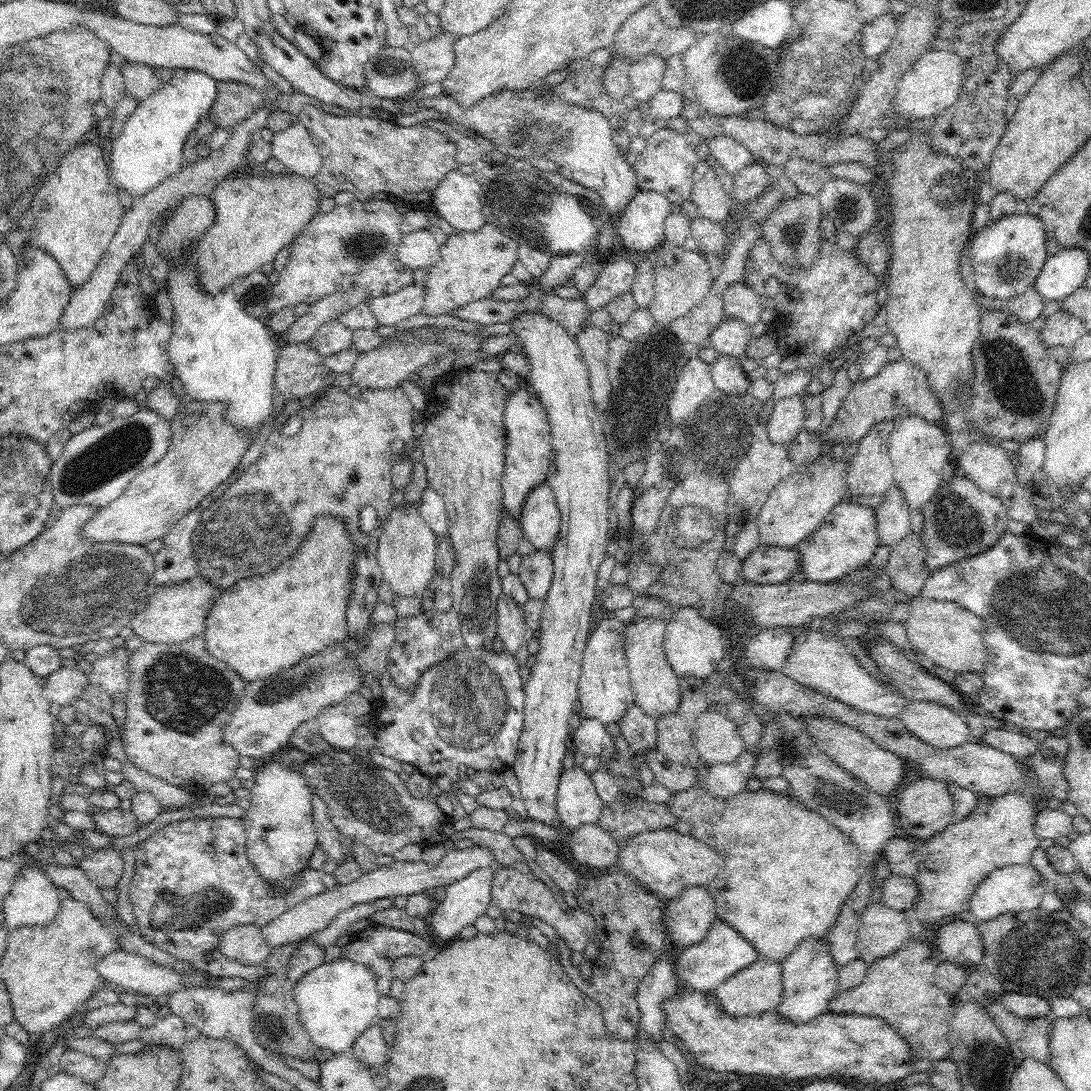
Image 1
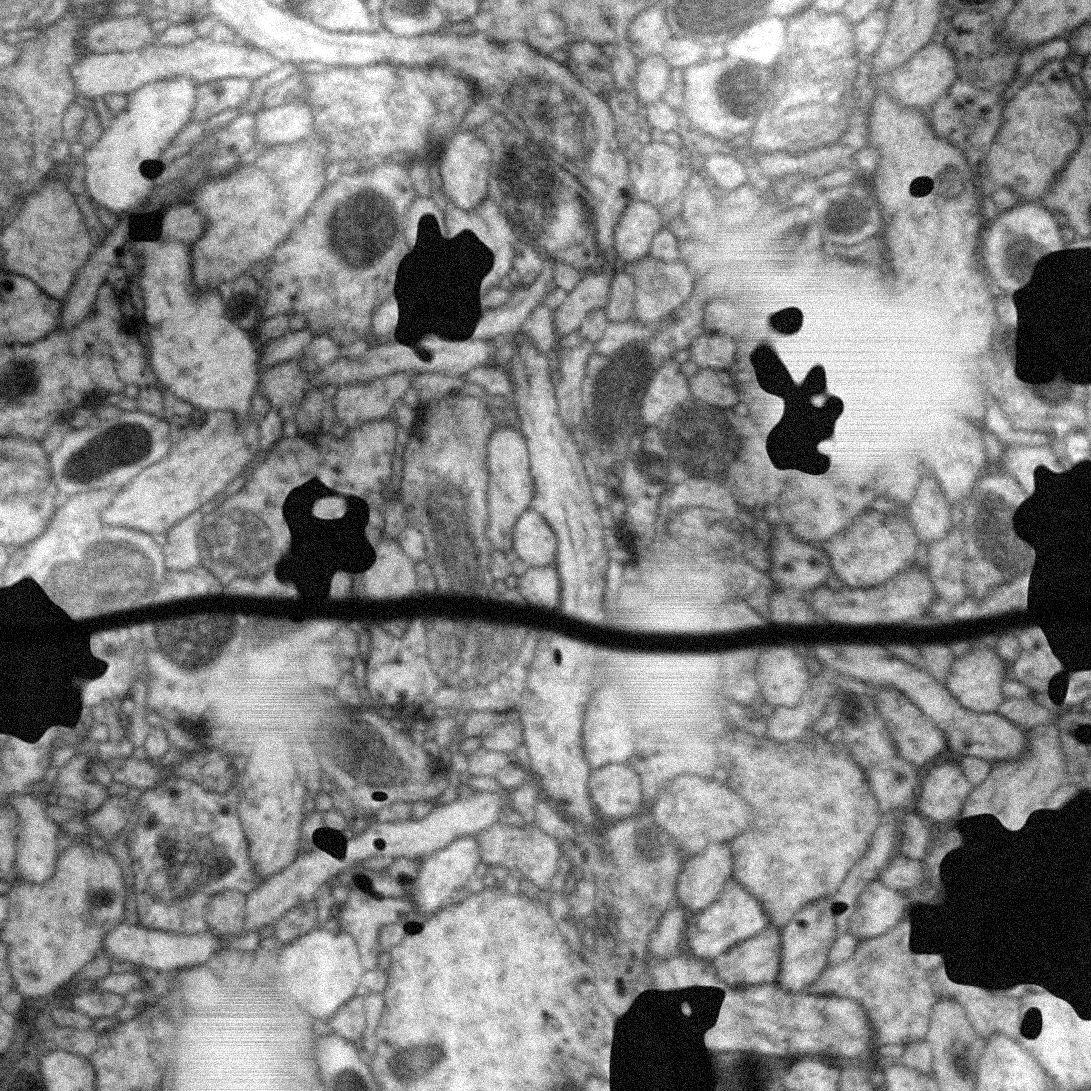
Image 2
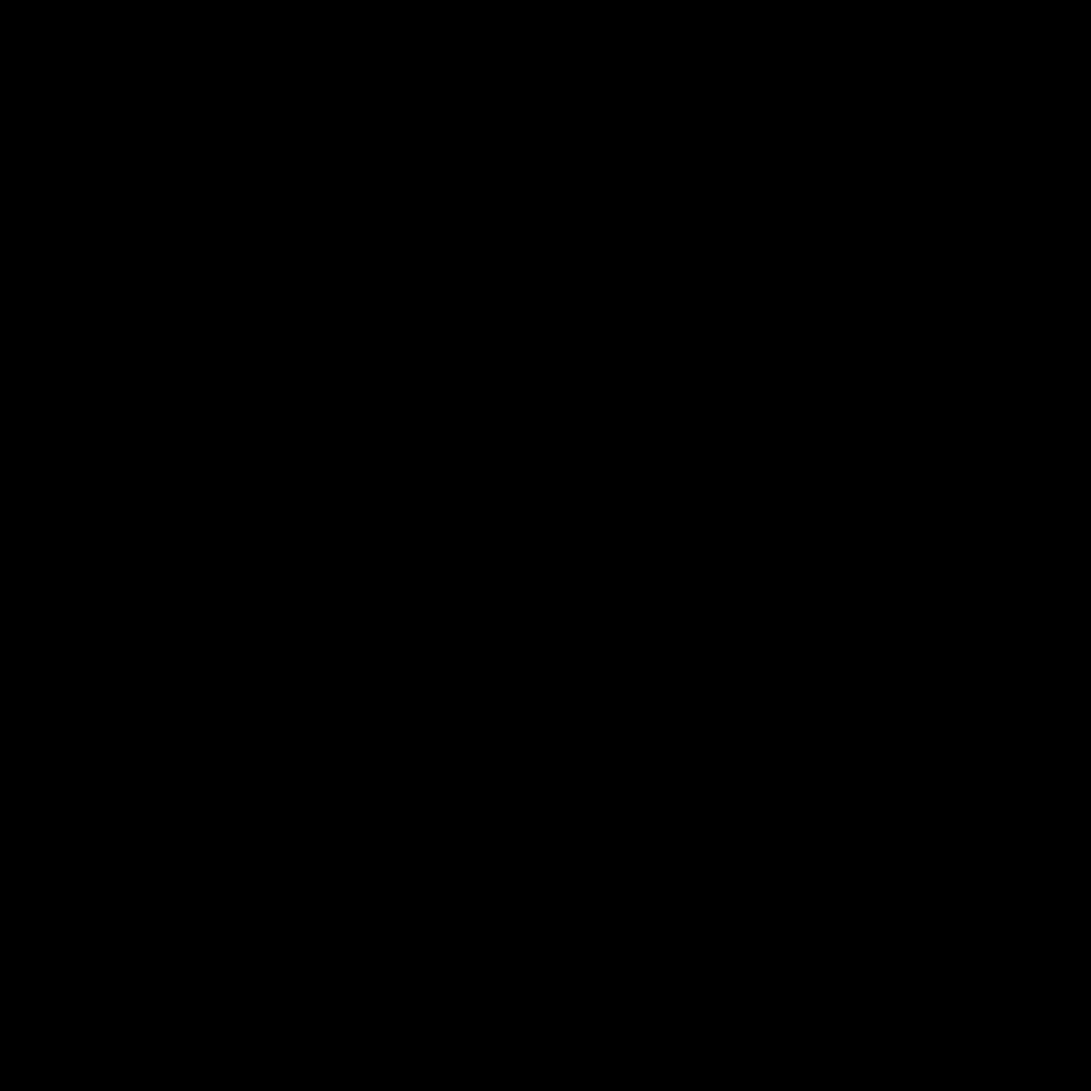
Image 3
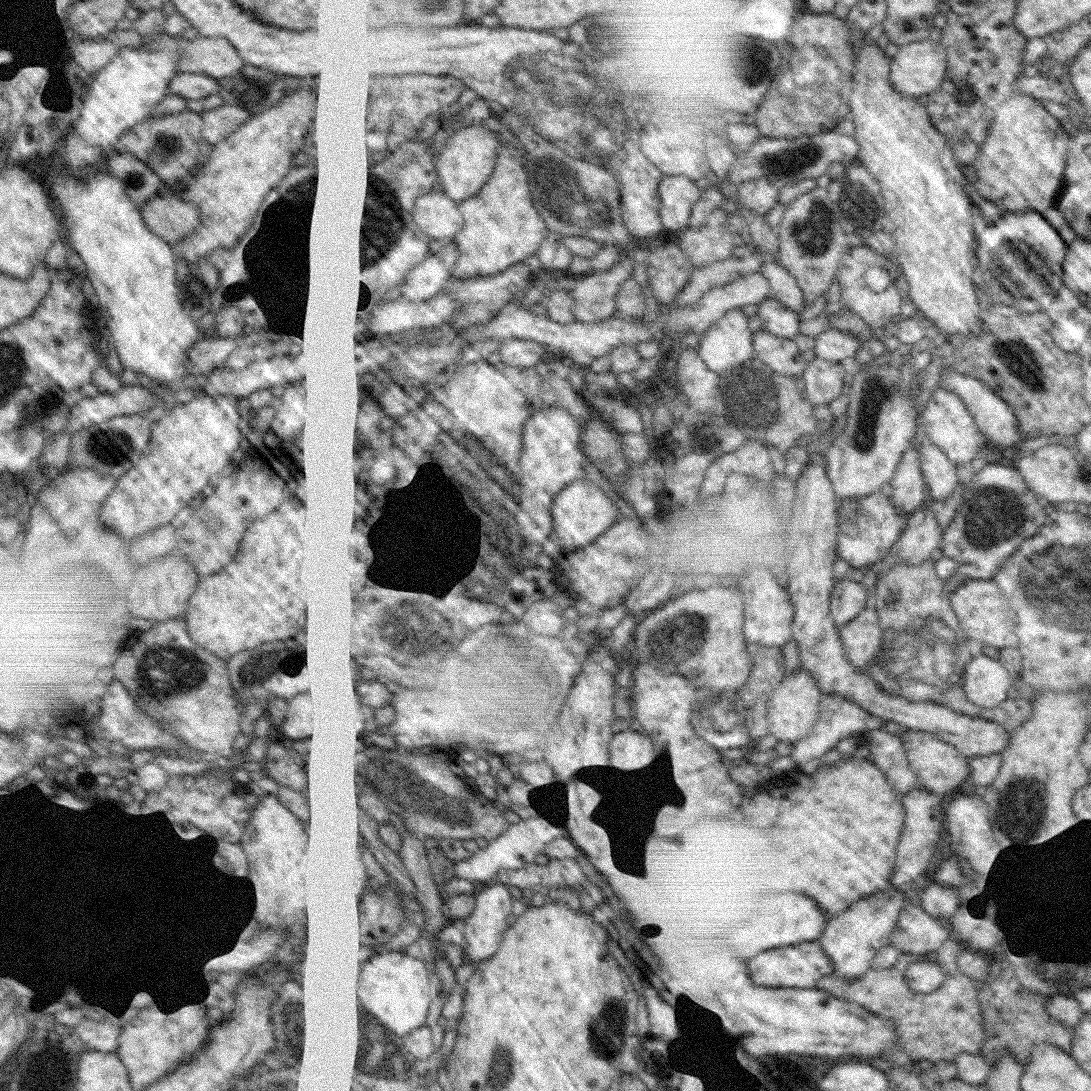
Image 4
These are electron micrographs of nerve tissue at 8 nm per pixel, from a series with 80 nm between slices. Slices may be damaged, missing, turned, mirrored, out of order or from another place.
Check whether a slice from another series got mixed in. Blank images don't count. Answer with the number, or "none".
none

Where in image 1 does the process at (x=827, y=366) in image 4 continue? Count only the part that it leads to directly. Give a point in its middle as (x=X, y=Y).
(x=788, y=417)

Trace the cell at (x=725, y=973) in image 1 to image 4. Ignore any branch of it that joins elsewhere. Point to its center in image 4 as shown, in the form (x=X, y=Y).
(x=780, y=919)

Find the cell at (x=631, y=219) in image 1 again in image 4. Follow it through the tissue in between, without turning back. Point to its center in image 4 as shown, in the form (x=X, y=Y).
(x=676, y=194)

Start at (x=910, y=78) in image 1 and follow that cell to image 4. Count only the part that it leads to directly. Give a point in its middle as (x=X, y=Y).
(x=918, y=69)

